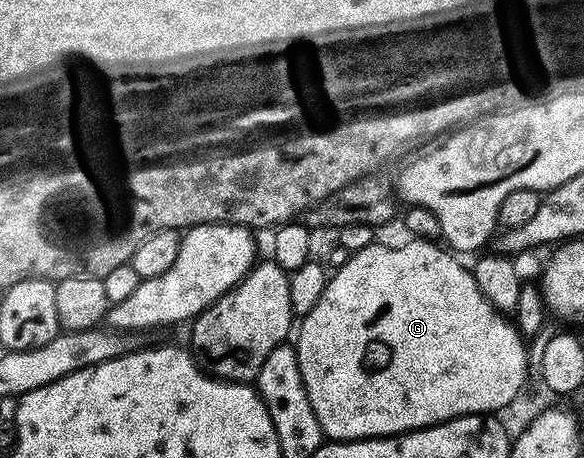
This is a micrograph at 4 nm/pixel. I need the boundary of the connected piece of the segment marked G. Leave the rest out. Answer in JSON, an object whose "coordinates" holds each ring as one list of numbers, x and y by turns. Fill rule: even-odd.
{"coordinates":[[407,242,411,243,405,244,404,247,372,245,354,252,348,258,351,260,336,275,334,272,328,278,325,293,321,293,321,301,317,301,317,305,313,305,313,309,307,315,302,316,301,322,298,324,297,350,301,365,301,377,305,381,305,389,309,393,313,413,328,440,382,439,389,435,402,435,405,431,419,431,422,427,432,427,462,415,499,413,502,407,509,406,518,397,523,382,527,377,529,378,528,344,525,342,524,336,504,312,496,311,493,304,483,296,481,289,477,287,474,274,468,268,466,271,455,260,458,258,450,250,440,246,438,242]]}

